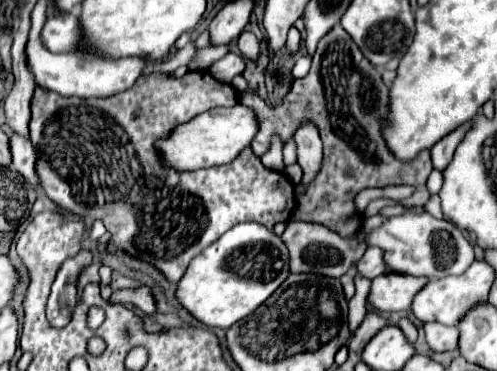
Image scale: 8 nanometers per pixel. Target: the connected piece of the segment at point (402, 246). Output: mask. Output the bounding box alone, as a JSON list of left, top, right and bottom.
[368,213,474,279]

